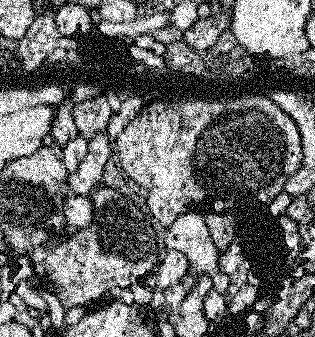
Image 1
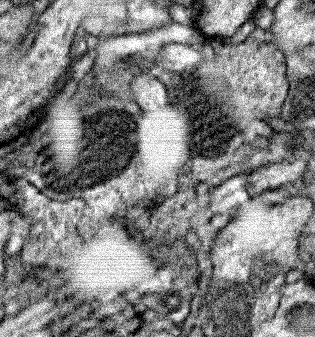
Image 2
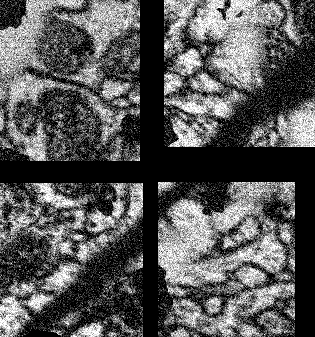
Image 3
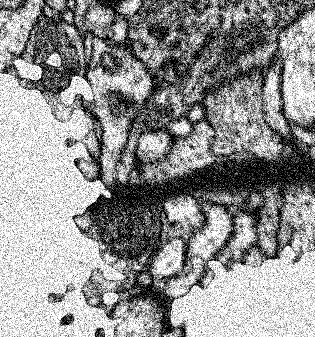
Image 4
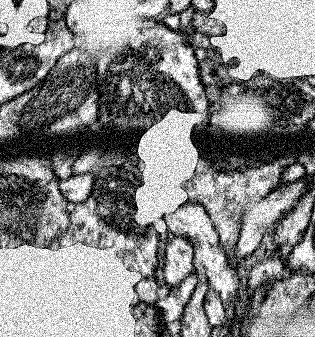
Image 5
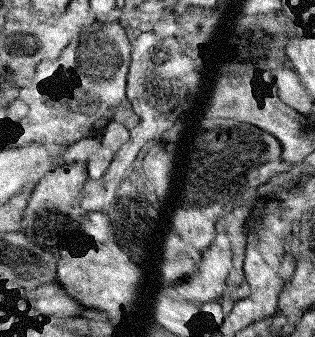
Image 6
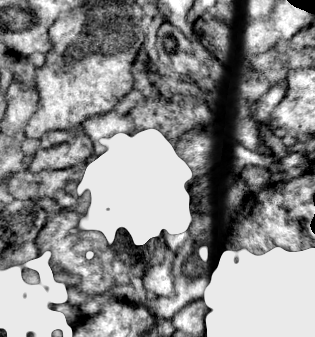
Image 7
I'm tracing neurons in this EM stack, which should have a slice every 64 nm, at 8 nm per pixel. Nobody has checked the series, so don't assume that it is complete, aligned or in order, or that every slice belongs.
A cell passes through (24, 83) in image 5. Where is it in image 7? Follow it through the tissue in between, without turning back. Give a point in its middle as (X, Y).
(20, 21)

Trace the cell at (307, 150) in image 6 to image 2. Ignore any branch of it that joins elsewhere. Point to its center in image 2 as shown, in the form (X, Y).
(53, 238)

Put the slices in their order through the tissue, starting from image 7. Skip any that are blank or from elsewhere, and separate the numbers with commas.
7, 2, 4, 6, 3, 1, 5

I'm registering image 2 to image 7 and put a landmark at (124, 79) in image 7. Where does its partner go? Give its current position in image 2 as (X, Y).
(217, 257)

